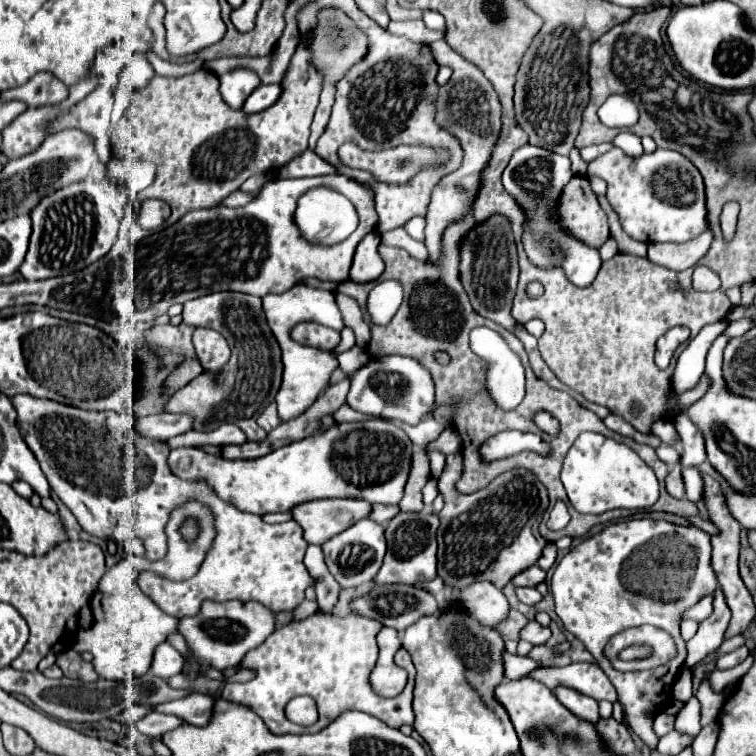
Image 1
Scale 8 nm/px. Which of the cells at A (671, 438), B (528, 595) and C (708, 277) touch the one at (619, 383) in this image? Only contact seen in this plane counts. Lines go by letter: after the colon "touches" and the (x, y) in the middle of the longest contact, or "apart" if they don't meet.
A: touches (656, 421)
B: apart
C: touches (693, 287)

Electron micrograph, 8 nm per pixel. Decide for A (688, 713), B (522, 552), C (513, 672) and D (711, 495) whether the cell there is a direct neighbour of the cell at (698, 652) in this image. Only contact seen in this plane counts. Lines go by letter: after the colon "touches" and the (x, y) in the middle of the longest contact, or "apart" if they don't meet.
A: apart
B: apart
C: apart
D: touches (728, 609)

